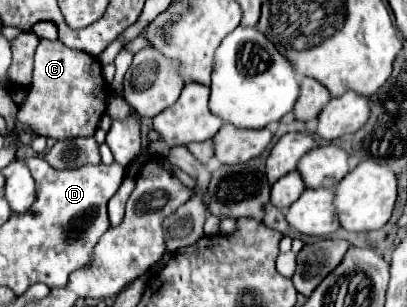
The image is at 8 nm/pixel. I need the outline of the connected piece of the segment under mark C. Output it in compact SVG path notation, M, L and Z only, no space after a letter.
M40 40L34 56L34 80L28 90L28 96L22 104L18 104L16 120L24 128L32 130L36 136L46 136L54 140L68 140L68 138L82 138L82 136L94 136L100 118L106 114L108 106L108 84L102 76L100 62L80 50L72 50L64 46L60 40Z

